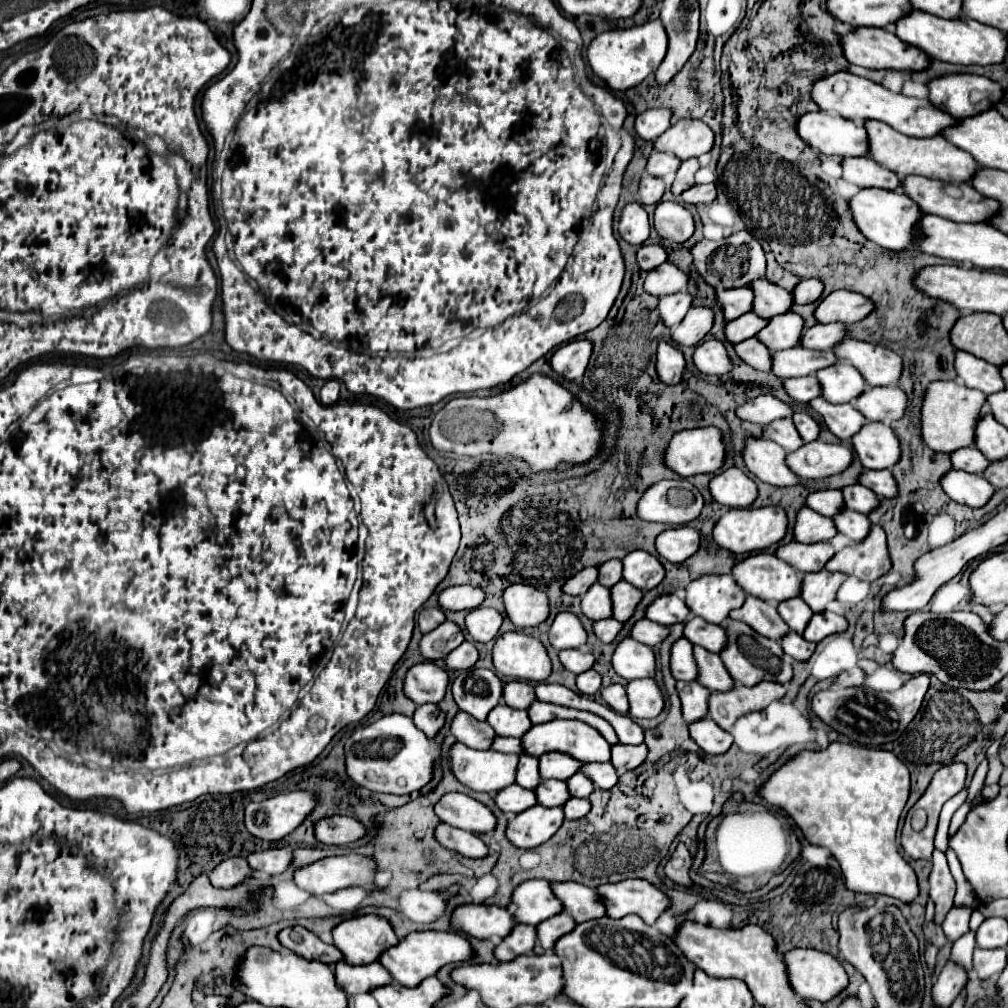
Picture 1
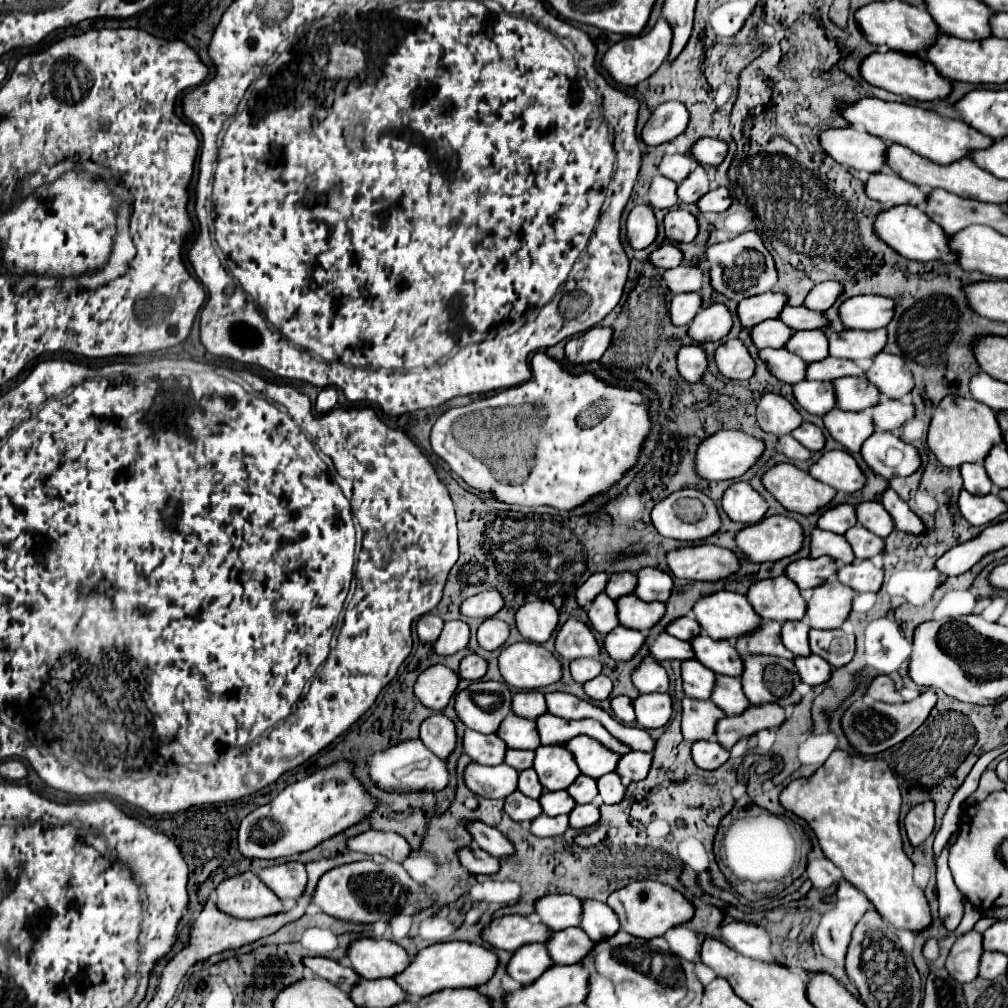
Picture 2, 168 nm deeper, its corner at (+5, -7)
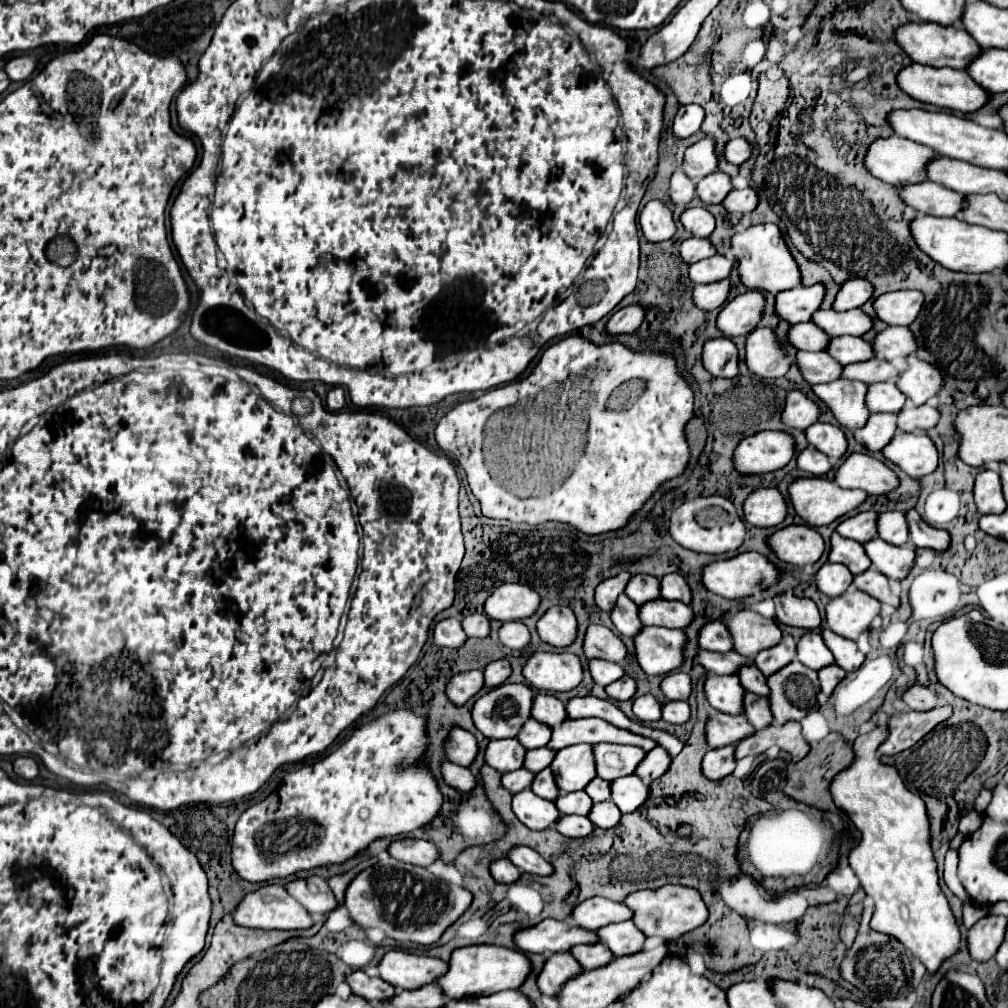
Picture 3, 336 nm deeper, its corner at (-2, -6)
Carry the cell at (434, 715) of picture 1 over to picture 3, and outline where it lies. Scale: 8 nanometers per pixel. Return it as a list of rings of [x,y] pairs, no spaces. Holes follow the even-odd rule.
[[[453,726],[447,742],[443,744],[443,750],[445,750],[447,760],[451,760],[453,764],[469,766],[473,762],[473,758],[477,756],[477,740],[471,732],[467,732],[459,726]]]

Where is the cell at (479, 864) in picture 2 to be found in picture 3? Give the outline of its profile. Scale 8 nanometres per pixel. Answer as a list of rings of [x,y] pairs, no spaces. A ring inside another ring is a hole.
[[[499,858],[499,860],[493,860],[489,864],[489,872],[491,876],[497,880],[497,882],[503,882],[503,884],[511,884],[515,880],[519,880],[519,870],[507,860],[507,858]]]

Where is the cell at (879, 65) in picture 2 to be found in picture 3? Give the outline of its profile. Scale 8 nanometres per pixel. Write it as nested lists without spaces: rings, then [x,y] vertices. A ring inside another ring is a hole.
[[[909,64],[897,74],[897,84],[899,88],[909,94],[911,98],[927,104],[935,104],[947,110],[955,112],[975,112],[987,102],[987,90],[983,90],[977,82],[971,82],[971,76],[965,70],[955,70],[955,68],[933,68],[933,66],[923,66],[923,64]]]

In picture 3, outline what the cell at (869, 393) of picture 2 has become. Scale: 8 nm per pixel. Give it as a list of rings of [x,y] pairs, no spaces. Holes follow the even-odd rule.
[[[879,382],[867,386],[865,406],[869,412],[899,412],[905,404],[905,396],[893,382]]]

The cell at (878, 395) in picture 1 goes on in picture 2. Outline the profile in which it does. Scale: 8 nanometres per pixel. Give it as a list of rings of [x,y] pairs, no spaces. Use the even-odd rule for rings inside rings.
[[[886,397],[876,407],[868,409],[868,413],[874,419],[876,431],[896,431],[908,419],[914,419],[912,403],[904,403],[904,401],[896,401],[896,399],[886,399]]]

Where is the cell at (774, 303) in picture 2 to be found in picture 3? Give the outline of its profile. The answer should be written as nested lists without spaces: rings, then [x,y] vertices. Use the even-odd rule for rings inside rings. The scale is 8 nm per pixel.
[[[821,284],[815,286],[797,286],[785,292],[775,294],[775,314],[781,320],[791,324],[807,322],[811,314],[819,308],[823,300],[825,288]]]

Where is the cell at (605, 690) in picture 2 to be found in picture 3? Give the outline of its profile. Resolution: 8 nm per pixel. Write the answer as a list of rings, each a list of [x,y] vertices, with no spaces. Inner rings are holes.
[[[623,676],[623,678],[619,678],[617,682],[611,682],[607,688],[605,688],[605,692],[609,694],[609,698],[613,698],[613,700],[629,700],[629,698],[633,698],[633,694],[635,694],[635,680],[631,678],[631,676]]]

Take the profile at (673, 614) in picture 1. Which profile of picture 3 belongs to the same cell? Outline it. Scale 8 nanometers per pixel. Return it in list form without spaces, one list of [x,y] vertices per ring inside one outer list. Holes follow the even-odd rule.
[[[711,620],[699,630],[697,642],[699,642],[699,648],[711,650],[711,652],[729,652],[733,648],[731,636],[729,636],[727,628],[723,626],[723,622],[719,622],[719,620]]]

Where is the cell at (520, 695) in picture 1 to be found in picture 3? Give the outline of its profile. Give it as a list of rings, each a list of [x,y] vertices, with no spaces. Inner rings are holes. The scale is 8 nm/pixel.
[[[535,694],[533,708],[531,708],[531,718],[553,726],[555,722],[567,718],[565,704],[553,694]]]

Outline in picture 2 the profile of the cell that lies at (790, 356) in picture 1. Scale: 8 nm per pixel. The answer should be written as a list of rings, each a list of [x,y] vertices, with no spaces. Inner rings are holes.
[[[826,357],[818,363],[810,363],[808,371],[806,371],[808,379],[818,379],[818,381],[834,381],[834,379],[848,377],[848,375],[852,375],[852,377],[864,375],[864,369],[850,359]]]

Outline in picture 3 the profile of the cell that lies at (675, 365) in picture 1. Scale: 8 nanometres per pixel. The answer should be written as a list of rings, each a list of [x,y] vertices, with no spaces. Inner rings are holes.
[[[715,338],[703,344],[701,360],[705,370],[715,378],[735,378],[737,376],[737,348],[729,338]]]

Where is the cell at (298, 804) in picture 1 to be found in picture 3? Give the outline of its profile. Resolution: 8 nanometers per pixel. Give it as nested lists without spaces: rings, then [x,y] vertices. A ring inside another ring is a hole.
[[[409,710],[389,712],[359,728],[327,758],[287,774],[285,784],[279,788],[281,806],[277,810],[271,810],[265,800],[247,808],[237,822],[231,852],[237,874],[249,882],[265,882],[269,878],[285,878],[325,864],[341,864],[381,836],[395,838],[397,834],[425,826],[431,816],[439,814],[439,806],[443,804],[435,778],[421,766],[415,766],[427,746],[425,722],[425,718],[419,718]]]

